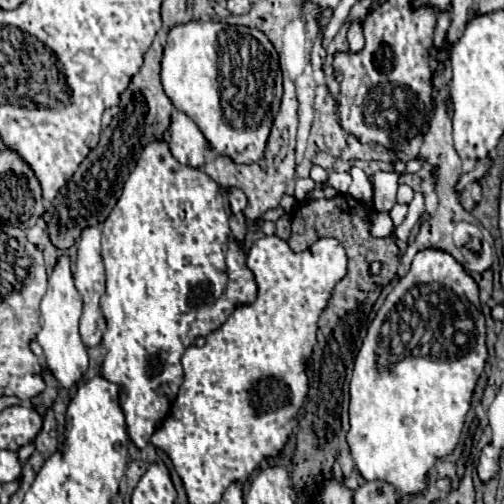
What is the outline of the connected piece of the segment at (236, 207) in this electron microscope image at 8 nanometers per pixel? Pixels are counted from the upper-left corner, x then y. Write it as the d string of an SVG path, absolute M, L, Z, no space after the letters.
M233 187L233 189L229 189L227 199L229 199L229 203L231 203L233 213L243 211L243 209L245 209L245 205L247 205L247 197L245 197L245 193L243 193L241 189L235 189L235 187Z

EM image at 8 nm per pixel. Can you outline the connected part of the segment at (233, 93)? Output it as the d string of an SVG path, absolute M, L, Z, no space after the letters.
M213 21L177 25L163 49L161 81L173 105L197 123L209 149L243 165L263 159L283 97L283 75L275 47L261 31L255 29L253 35L249 27Z

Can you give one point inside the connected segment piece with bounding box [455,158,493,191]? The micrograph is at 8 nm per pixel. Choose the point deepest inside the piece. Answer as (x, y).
(473, 170)

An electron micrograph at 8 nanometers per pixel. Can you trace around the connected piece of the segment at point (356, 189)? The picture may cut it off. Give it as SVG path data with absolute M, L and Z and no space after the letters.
M353 167L349 175L353 177L353 183L351 183L351 187L349 187L349 195L351 195L351 197L355 197L355 199L359 199L359 201L361 201L361 197L373 197L373 187L371 187L367 175L365 175L361 169Z

